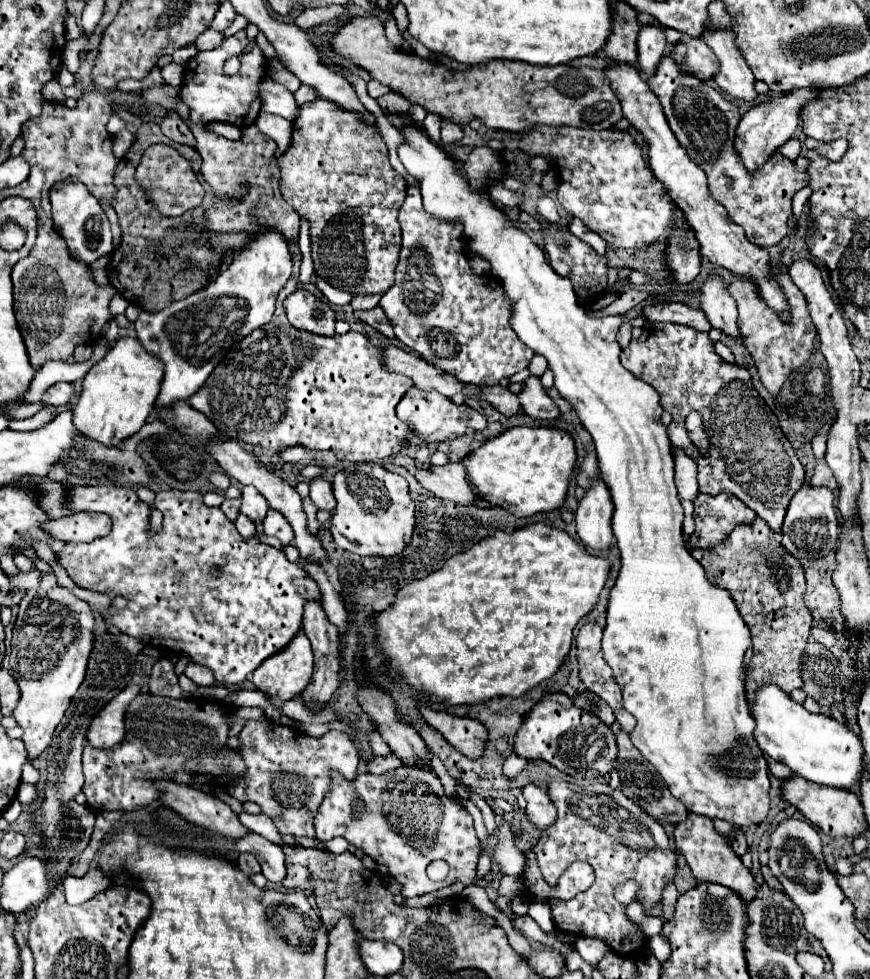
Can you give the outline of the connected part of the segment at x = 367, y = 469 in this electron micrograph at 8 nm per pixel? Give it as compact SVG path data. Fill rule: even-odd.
M360 463L354 471L338 471L332 485L338 505L332 513L330 531L338 547L362 557L394 557L410 545L414 533L414 501L404 477L374 463Z

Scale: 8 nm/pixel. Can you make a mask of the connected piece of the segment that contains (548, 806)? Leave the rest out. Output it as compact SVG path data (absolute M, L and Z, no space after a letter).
M526 785L522 789L528 807L526 807L526 815L528 821L536 827L536 829L546 829L556 821L556 807L550 803L550 797L546 795L544 789L534 787L534 785Z

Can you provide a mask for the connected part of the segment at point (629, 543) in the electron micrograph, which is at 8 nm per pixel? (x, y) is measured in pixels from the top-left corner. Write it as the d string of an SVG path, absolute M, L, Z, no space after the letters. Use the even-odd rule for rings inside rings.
M404 119L404 139L406 143L398 147L398 155L402 165L406 167L406 171L410 175L414 175L418 179L420 191L422 191L422 201L424 207L430 215L438 217L438 219L446 219L446 221L462 221L464 225L464 235L468 239L470 249L474 249L476 253L480 253L482 257L486 257L492 265L492 275L500 279L506 295L512 301L514 307L514 319L512 319L512 327L516 331L516 335L520 337L522 343L526 343L534 353L544 355L548 359L548 367L554 371L554 387L560 391L560 395L572 403L572 407L578 411L578 417L582 421L582 425L586 427L586 431L592 435L594 445L596 445L596 455L598 455L598 463L600 463L600 475L606 481L606 485L610 487L612 493L612 501L614 501L614 519L612 519L612 529L614 535L618 539L618 549L622 551L622 571L618 573L616 585L610 591L610 609L606 611L606 629L604 629L604 641L602 641L602 653L606 663L610 663L614 677L622 689L622 699L624 699L624 709L628 713L632 713L636 717L636 729L630 735L634 747L638 747L638 751L656 767L656 771L662 775L662 779L666 781L670 793L680 799L684 803L684 807L690 813L696 815L704 815L710 819L724 819L736 827L748 827L748 825L758 825L766 819L768 809L770 809L770 799L768 799L768 789L770 789L770 781L768 781L768 765L764 759L764 753L758 749L758 745L754 743L752 731L754 731L754 719L750 719L750 707L744 695L744 671L746 671L746 663L752 659L752 639L750 639L750 631L744 623L744 619L740 617L736 605L732 603L730 595L726 591L722 591L722 587L714 587L712 583L708 583L704 567L692 559L690 551L686 551L684 547L684 537L682 537L682 519L684 519L684 511L680 505L680 497L676 491L676 483L674 483L674 457L672 457L672 447L670 447L670 439L666 435L666 427L662 425L660 417L662 417L662 407L658 403L658 393L648 385L642 383L642 379L630 375L630 371L626 371L620 363L620 345L616 341L616 333L620 329L620 325L624 323L622 317L614 315L614 317L590 317L586 315L584 307L578 303L572 283L566 277L560 277L558 273L554 273L554 269L550 267L544 251L534 245L530 241L530 237L516 229L512 225L512 221L500 211L496 209L486 197L484 193L472 191L464 171L460 169L460 163L450 157L442 147L434 145L426 133L422 131L422 127L410 123Z

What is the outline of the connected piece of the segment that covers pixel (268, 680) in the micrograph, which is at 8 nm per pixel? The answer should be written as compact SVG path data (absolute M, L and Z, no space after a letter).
M302 631L290 641L290 645L286 649L282 649L278 655L266 659L266 663L262 663L262 667L258 667L258 671L254 671L252 675L252 683L256 685L258 691L266 693L270 697L270 703L274 707L280 707L282 703L294 699L296 695L300 695L304 691L304 687L310 683L310 675L312 675L312 651L310 651L310 643L306 639L306 635L302 635Z

